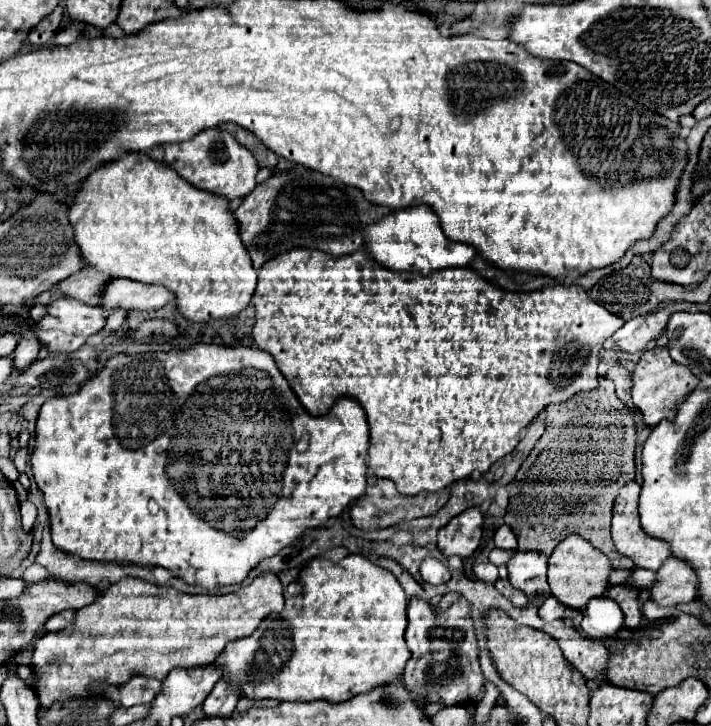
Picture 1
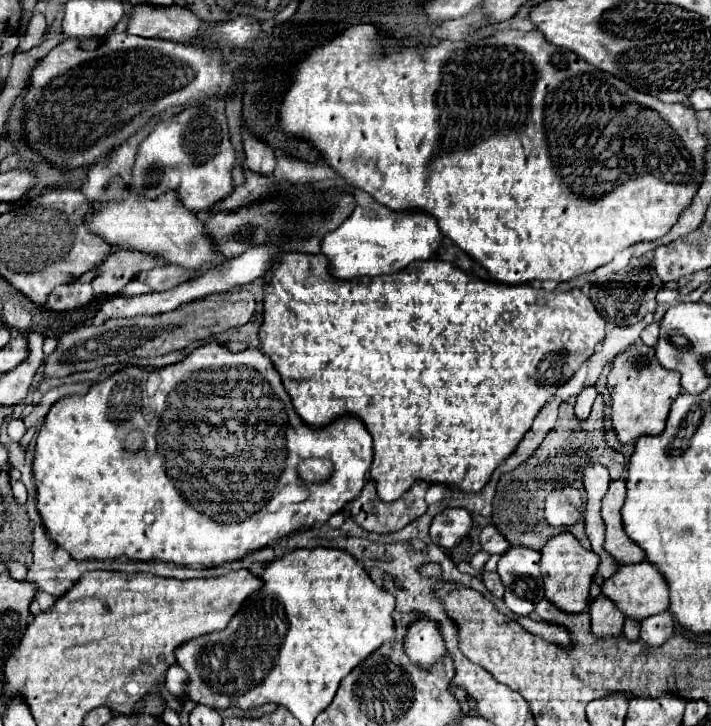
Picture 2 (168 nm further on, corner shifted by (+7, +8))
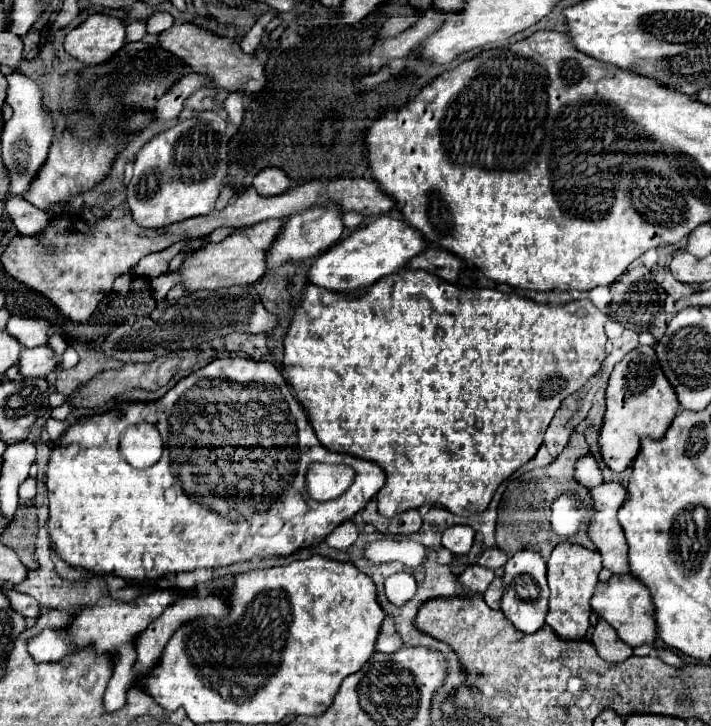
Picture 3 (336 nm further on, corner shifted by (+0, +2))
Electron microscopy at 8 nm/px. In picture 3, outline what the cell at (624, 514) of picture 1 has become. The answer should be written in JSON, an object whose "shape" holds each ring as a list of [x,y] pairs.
{"shape":[[[605,482],[591,490],[597,514],[591,518],[589,536],[603,556],[603,566],[613,574],[627,574],[627,542],[617,512],[625,502],[625,488],[619,482]]]}

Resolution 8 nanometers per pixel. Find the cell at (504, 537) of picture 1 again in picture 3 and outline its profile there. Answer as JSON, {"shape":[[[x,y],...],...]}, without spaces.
{"shape":[[[493,546],[493,548],[487,548],[483,554],[481,554],[481,558],[479,558],[479,564],[481,566],[485,566],[485,568],[499,568],[499,566],[505,566],[505,562],[507,562],[507,554],[503,554],[503,550],[499,550],[497,546]]]}

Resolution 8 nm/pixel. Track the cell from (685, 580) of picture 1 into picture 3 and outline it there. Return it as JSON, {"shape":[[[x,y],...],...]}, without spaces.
{"shape":[[[613,574],[609,582],[597,584],[595,594],[591,598],[591,608],[601,618],[611,622],[619,638],[629,646],[635,648],[655,642],[655,610],[651,606],[651,594],[647,594],[647,586],[643,586],[643,582],[635,582],[631,574]]]}

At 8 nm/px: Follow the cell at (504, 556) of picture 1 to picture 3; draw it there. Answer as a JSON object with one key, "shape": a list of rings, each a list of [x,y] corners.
{"shape":[[[473,564],[473,566],[469,566],[469,568],[461,574],[459,582],[461,582],[461,586],[463,586],[467,592],[471,592],[471,594],[483,594],[483,592],[487,590],[487,586],[491,584],[493,578],[495,578],[495,570],[487,570],[485,566]]]}

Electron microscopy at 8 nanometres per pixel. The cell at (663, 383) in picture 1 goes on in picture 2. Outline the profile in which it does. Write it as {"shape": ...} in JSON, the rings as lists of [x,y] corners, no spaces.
{"shape":[[[642,342],[626,348],[614,358],[606,384],[610,388],[612,398],[612,430],[616,432],[620,444],[632,444],[634,440],[646,434],[658,436],[666,426],[670,404],[682,392],[680,376],[676,376],[676,372],[668,372],[666,368],[662,368],[656,360],[654,348]]]}

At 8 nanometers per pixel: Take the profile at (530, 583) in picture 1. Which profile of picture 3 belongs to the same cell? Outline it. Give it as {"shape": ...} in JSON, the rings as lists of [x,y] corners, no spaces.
{"shape":[[[521,550],[519,554],[513,554],[505,564],[503,586],[505,586],[505,594],[501,600],[501,610],[507,616],[507,620],[525,634],[537,632],[545,624],[547,600],[549,600],[545,560],[537,552],[529,552],[529,550]]]}

